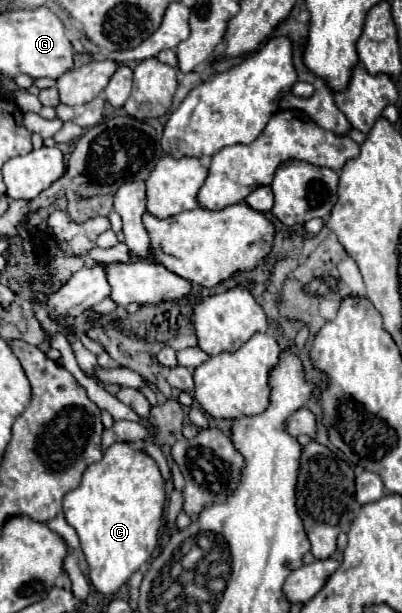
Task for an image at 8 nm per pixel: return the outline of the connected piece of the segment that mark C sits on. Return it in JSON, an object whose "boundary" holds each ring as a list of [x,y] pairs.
{"boundary":[[[126,442],[112,444],[98,464],[90,464],[84,470],[80,486],[64,496],[66,522],[76,530],[80,538],[80,546],[88,562],[88,578],[100,594],[116,594],[130,580],[130,576],[150,560],[154,548],[158,546],[164,500],[164,478],[160,476],[156,462],[148,454],[132,448]]]}

